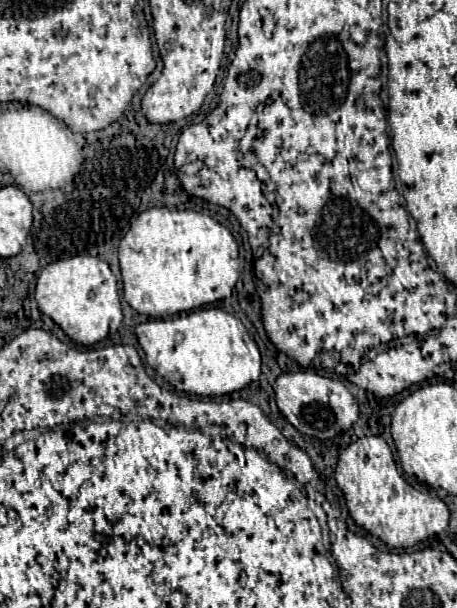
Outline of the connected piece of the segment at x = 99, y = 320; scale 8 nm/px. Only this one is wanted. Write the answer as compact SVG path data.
M75 255L47 265L37 279L35 299L45 315L49 315L73 341L83 345L105 339L119 329L123 319L117 279L105 261L91 255Z

